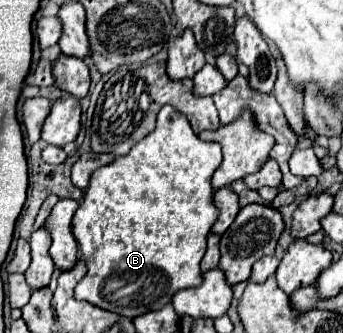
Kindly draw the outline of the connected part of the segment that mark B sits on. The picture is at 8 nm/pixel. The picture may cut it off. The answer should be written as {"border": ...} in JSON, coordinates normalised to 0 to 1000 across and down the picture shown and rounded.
{"border":[[[499,315],[469,321],[452,393],[411,417],[370,465],[283,508],[259,538],[242,604],[207,670],[213,712],[230,736],[230,772],[254,796],[248,838],[219,862],[219,898],[359,952],[399,952],[469,928],[522,868],[586,856],[580,790],[598,766],[615,676],[638,652],[615,568],[615,526],[638,495],[638,429],[586,423],[534,339],[510,333]]]}

